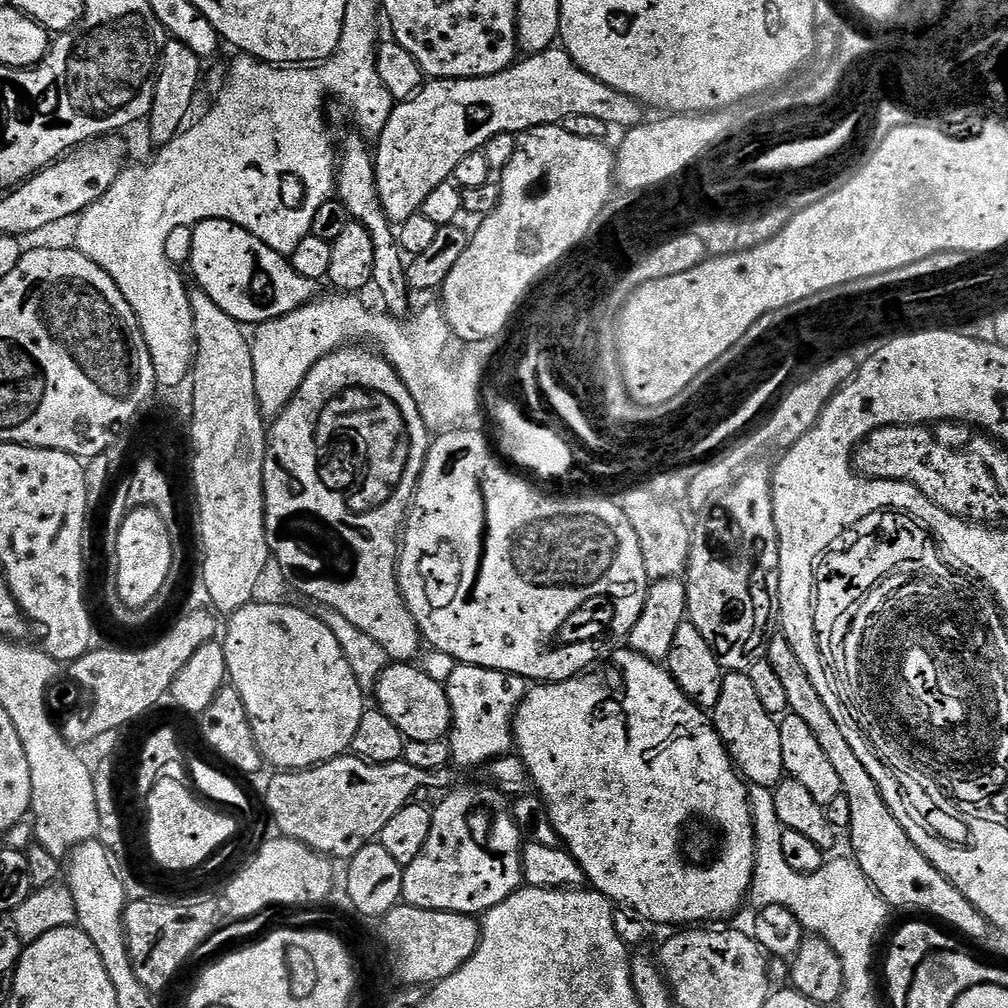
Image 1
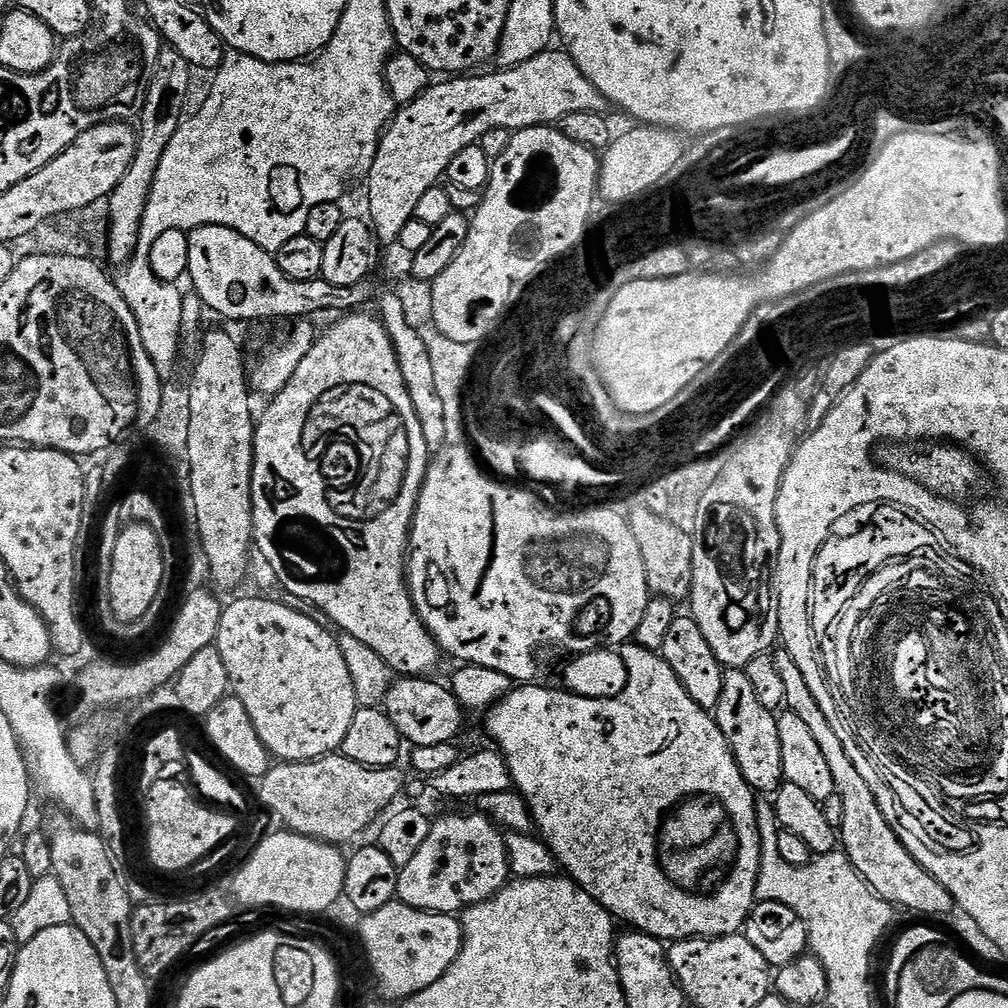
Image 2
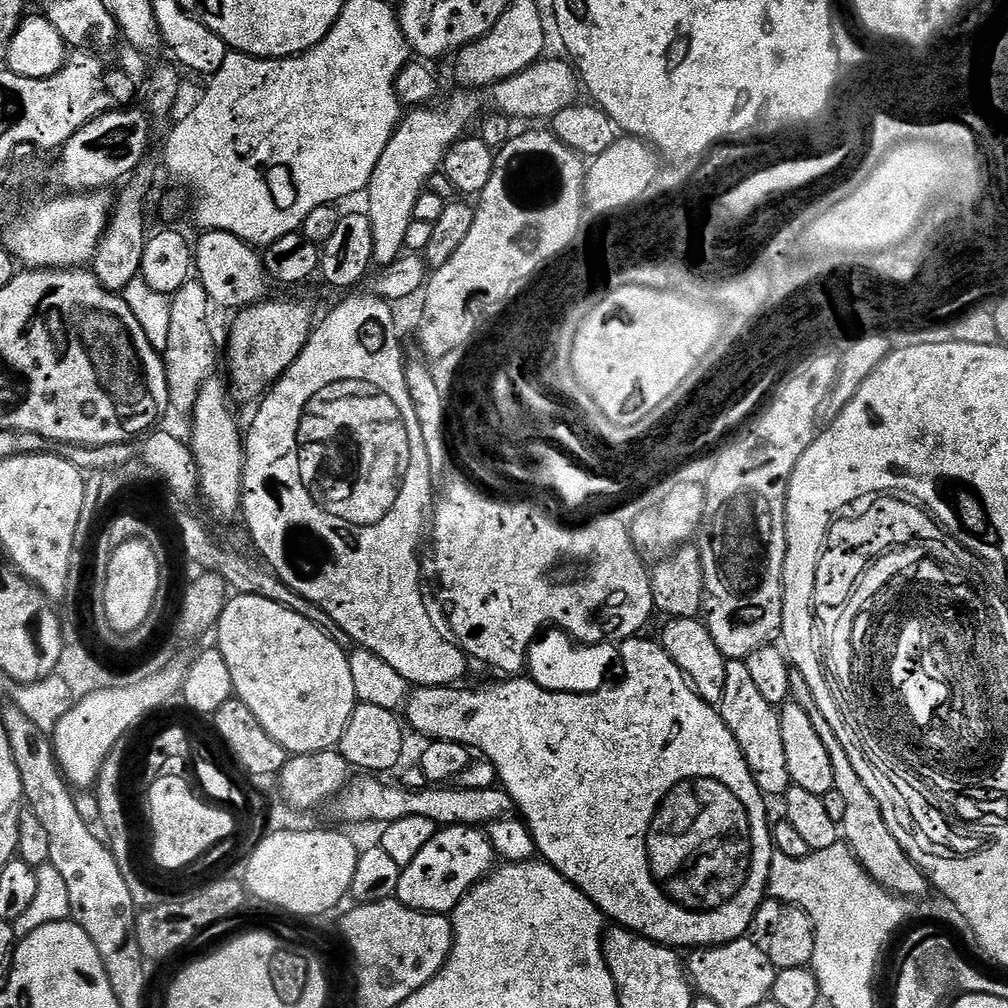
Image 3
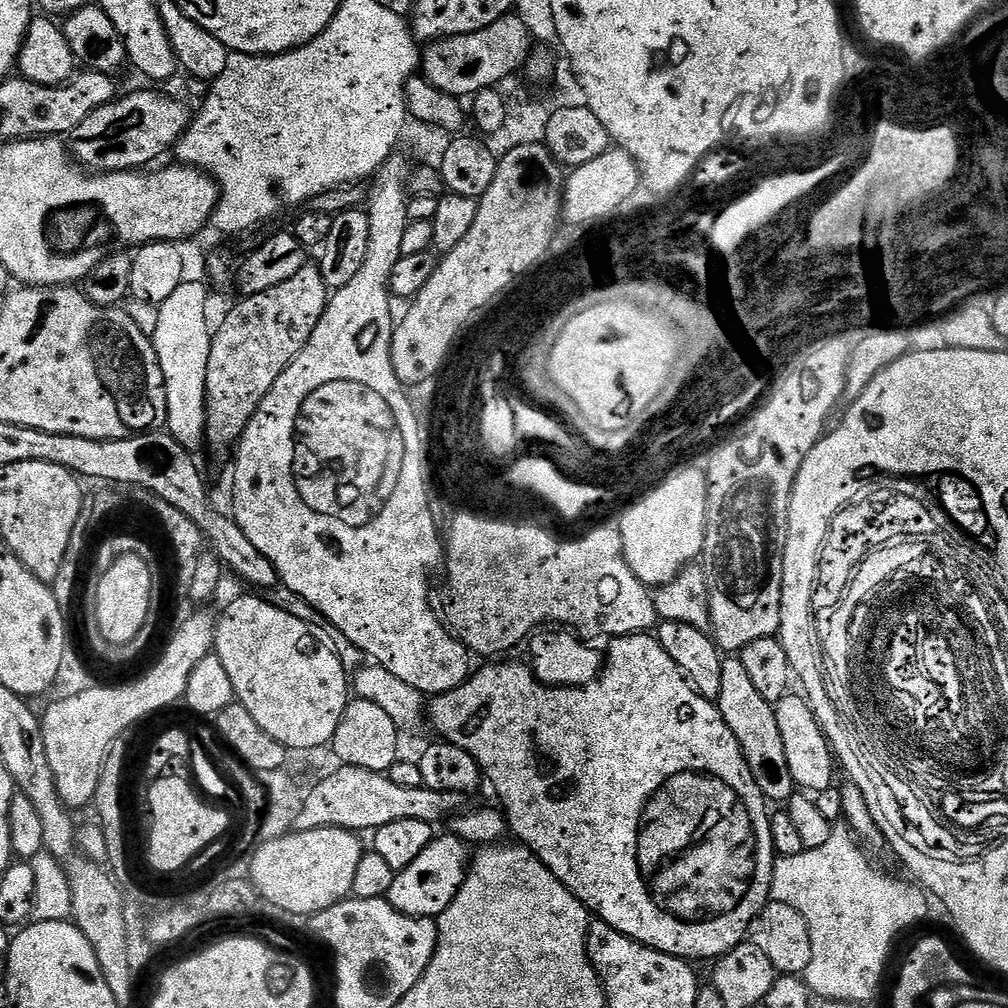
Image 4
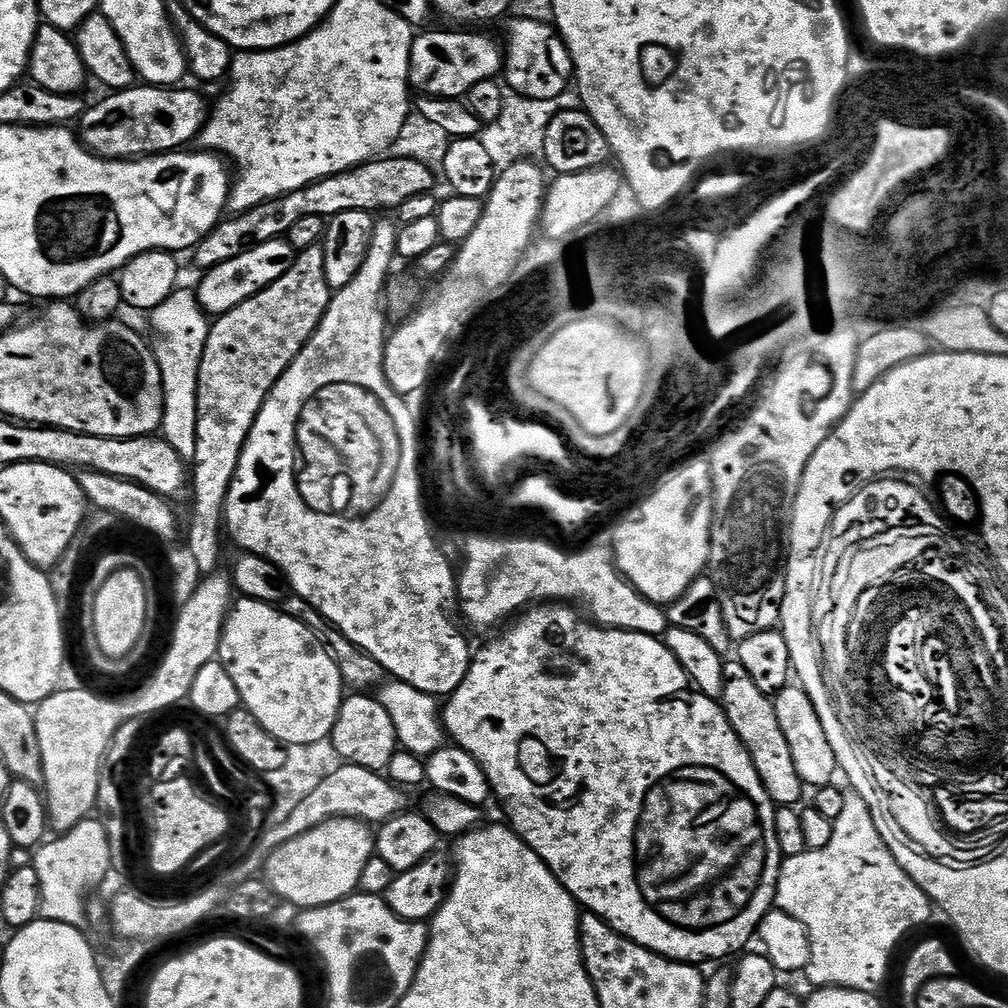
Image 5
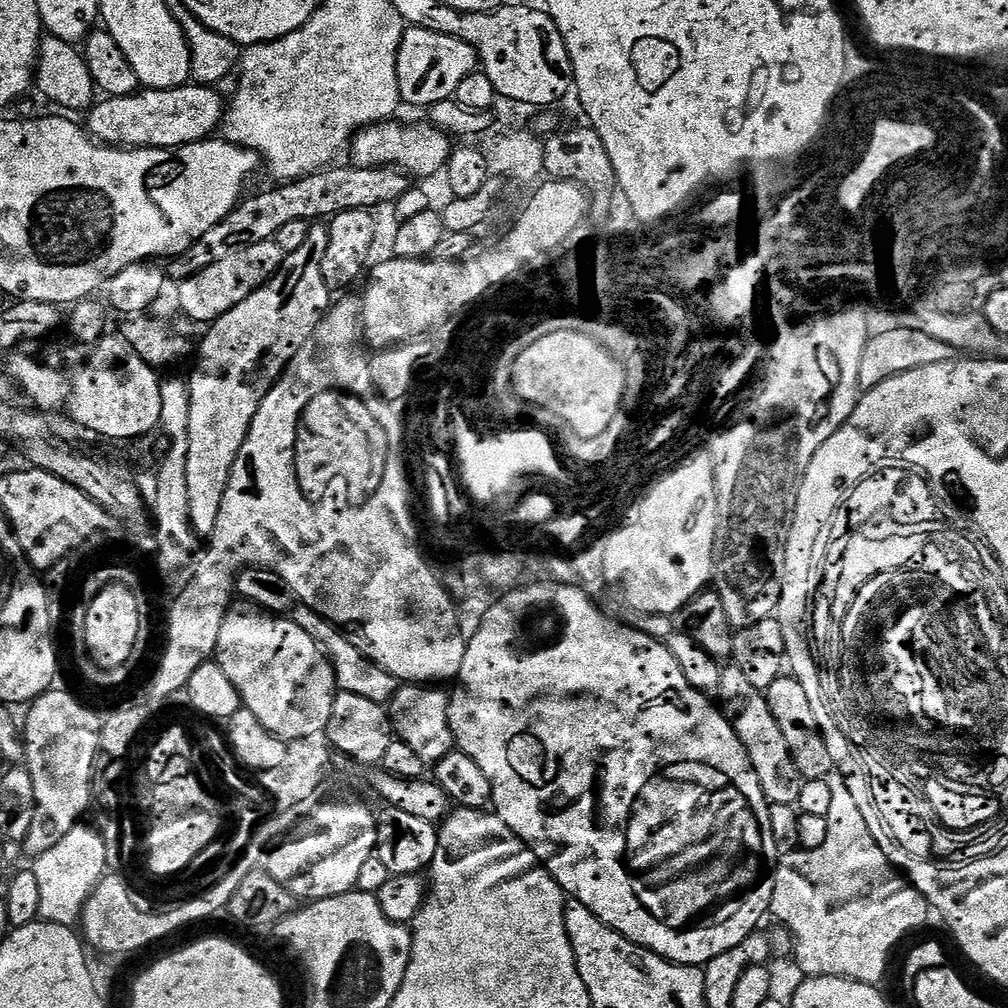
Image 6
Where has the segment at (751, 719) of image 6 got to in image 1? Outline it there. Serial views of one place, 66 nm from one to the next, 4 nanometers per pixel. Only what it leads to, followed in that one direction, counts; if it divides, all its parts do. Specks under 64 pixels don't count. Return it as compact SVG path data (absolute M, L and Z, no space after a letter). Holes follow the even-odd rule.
M729 672L724 677L722 682L722 695L718 697L718 706L711 709L710 720L714 725L717 734L720 735L720 741L723 742L728 747L728 754L732 758L732 763L736 765L737 772L740 773L741 777L749 785L755 786L757 784L757 789L760 790L772 790L775 789L776 785L780 783L781 780L785 779L786 773L784 771L784 763L782 762L782 734L780 733L780 725L778 723L777 717L772 716L767 710L762 706L762 702L758 699L758 694L754 690L754 682L750 682L750 678L743 672Z

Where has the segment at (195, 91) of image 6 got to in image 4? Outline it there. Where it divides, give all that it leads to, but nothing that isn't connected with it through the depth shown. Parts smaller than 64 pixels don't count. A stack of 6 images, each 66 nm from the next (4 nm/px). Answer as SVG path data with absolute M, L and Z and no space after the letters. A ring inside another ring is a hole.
M132 92L129 96L121 95L119 98L115 100L111 100L109 104L104 104L98 110L94 110L91 114L87 116L82 122L78 122L78 126L72 133L70 133L70 152L73 157L85 169L95 170L97 173L102 172L130 172L133 170L143 169L145 166L151 165L148 164L151 160L156 160L160 155L163 154L164 151L175 149L176 145L180 143L184 138L184 132L188 128L189 124L192 123L193 113L191 111L188 112L188 108L183 104L180 100L171 100L168 96L163 96L160 92Z

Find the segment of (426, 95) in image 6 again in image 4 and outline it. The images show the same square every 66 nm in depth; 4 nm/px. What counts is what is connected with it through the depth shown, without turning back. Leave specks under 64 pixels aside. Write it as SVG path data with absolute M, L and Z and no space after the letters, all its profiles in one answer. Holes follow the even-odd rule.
M509 14L465 36L431 41L422 52L422 75L439 91L457 98L472 98L484 88L496 88L507 76L517 75L527 65L533 48L534 33L520 15Z

